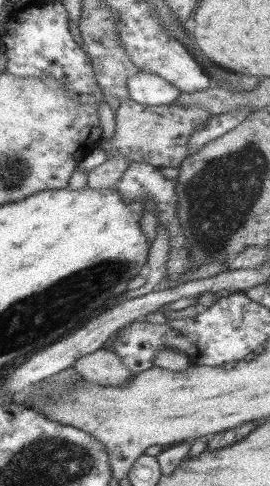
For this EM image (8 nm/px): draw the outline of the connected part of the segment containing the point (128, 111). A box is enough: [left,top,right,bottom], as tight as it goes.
[98,98,212,169]

